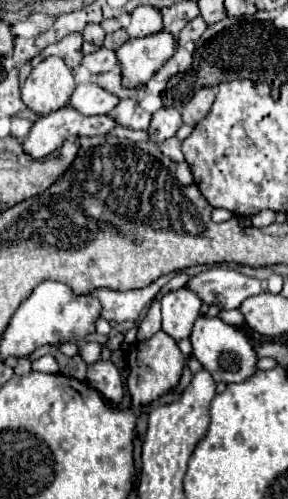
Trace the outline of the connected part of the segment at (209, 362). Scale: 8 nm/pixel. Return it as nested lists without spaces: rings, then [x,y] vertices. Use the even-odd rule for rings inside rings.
[[[200,314],[190,334],[190,342],[192,342],[192,356],[204,366],[204,370],[212,374],[214,382],[238,384],[244,382],[246,378],[252,378],[258,370],[258,354],[246,332],[234,324],[220,320],[218,316]]]

